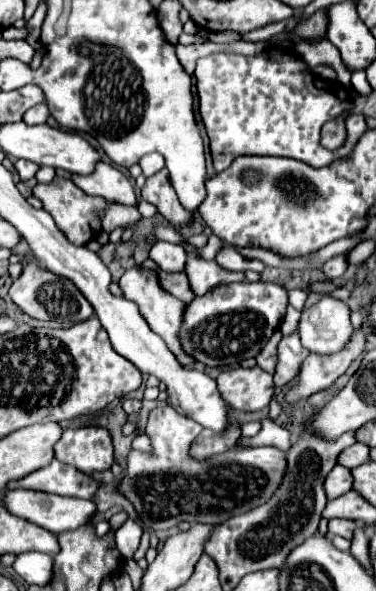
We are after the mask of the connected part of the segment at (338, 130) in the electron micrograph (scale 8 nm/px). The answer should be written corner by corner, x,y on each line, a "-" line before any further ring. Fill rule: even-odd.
344,113
335,121
329,121
321,131
321,145
327,149
339,149
346,139

